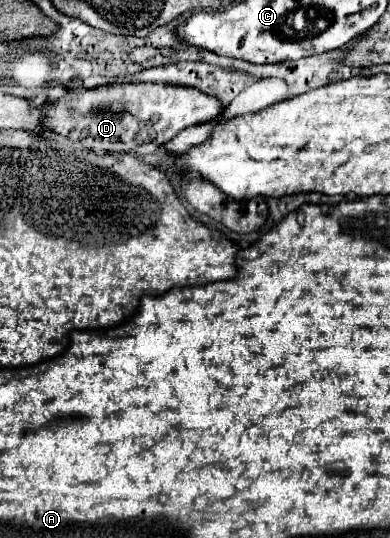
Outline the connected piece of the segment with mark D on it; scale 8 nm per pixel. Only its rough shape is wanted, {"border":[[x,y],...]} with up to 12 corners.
{"border":[[110,84],[54,100],[44,128],[130,152],[216,120],[190,86]]}

